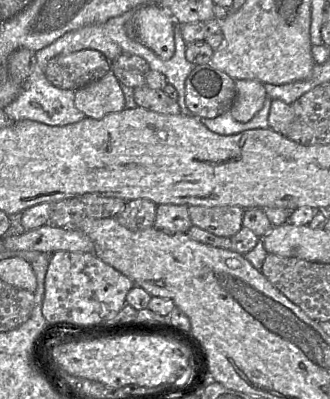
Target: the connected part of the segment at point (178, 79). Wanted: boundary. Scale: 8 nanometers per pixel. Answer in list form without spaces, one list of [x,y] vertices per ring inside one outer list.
[[[178,23],[175,24],[174,40],[175,53],[169,60],[162,60],[136,38],[130,38],[127,53],[143,58],[149,65],[150,70],[162,73],[166,77],[167,83],[174,86],[178,93],[176,101],[180,107],[181,114],[193,116],[185,102],[185,81],[196,65],[187,61],[185,57],[188,44],[181,35]]]

